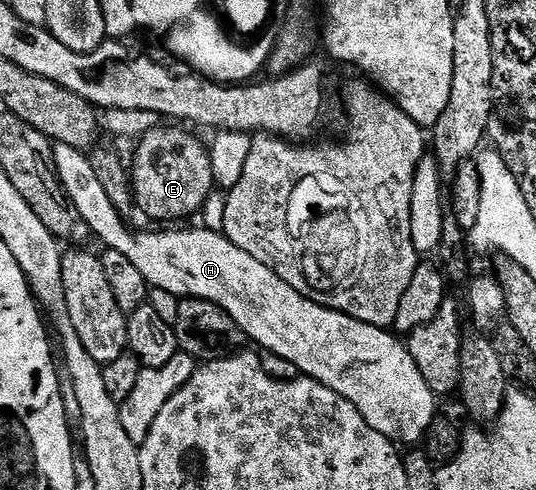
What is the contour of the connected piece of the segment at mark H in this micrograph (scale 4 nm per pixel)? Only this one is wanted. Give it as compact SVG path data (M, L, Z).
M69 145L52 146L53 151L53 165L57 168L57 177L61 180L61 187L65 190L65 195L69 199L70 205L77 210L77 213L87 223L90 234L94 238L98 237L102 241L102 246L105 249L114 249L120 254L125 255L127 259L135 265L136 270L143 275L143 279L149 287L155 289L162 289L170 292L171 295L177 298L198 297L201 300L209 300L213 304L217 304L230 318L238 325L242 334L246 338L249 337L257 345L262 345L260 348L267 353L274 353L279 355L279 359L287 359L287 363L291 363L297 369L298 374L309 377L313 381L323 383L323 387L331 387L331 391L335 391L343 399L347 399L359 411L359 415L363 415L363 419L367 419L367 423L371 427L375 427L375 431L379 431L379 435L383 435L387 440L396 443L398 446L413 447L413 445L422 440L427 431L427 427L431 427L433 418L438 416L439 409L437 409L438 398L431 391L431 387L427 387L427 381L423 379L423 375L419 375L419 367L415 367L415 359L411 359L406 342L400 336L394 335L388 328L380 329L371 323L363 323L359 319L351 319L351 315L340 313L334 309L323 307L319 303L315 303L311 299L307 299L303 295L299 295L299 291L292 289L287 282L279 275L275 275L275 271L269 266L259 263L259 259L255 259L255 255L247 255L247 251L243 251L239 247L235 247L235 243L231 243L225 238L224 232L216 233L204 227L196 227L197 229L177 229L181 227L169 227L166 233L132 233L130 226L122 220L118 211L111 205L107 194L103 191L102 184L98 182L98 177L92 170L92 163L90 158L86 156L80 149L73 149Z

